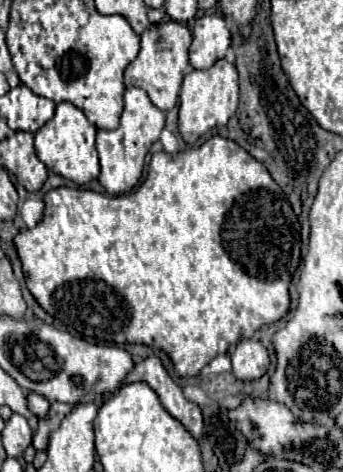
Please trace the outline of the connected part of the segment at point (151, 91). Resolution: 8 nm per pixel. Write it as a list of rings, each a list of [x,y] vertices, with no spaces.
[[[170,20],[162,24],[152,24],[146,32],[142,32],[140,40],[140,54],[134,62],[128,64],[124,72],[124,84],[126,87],[135,86],[146,90],[152,104],[162,112],[168,112],[178,102],[178,90],[184,78],[184,70],[188,68],[188,48],[192,42],[190,30],[182,22]]]

